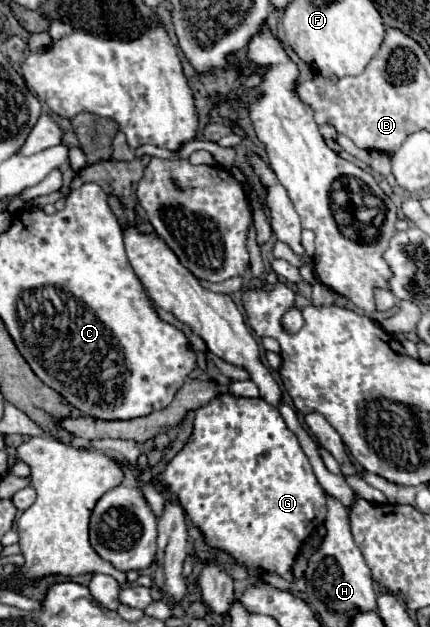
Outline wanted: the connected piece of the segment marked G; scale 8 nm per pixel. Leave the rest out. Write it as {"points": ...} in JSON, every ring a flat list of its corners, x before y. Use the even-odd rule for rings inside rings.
{"points":[[220,394,210,404,198,408,190,442,168,462,160,482,168,486,166,492,170,496,180,500,186,516,198,526,210,548,228,552,238,564,262,572,288,572,302,542,326,518,328,496,320,482,316,482,298,438,288,430,278,408,262,398]]}

